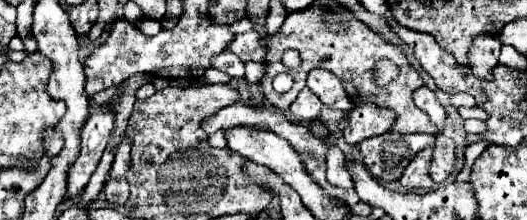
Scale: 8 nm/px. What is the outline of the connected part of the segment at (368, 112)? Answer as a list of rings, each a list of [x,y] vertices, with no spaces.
[[[357,104],[349,112],[349,126],[343,130],[343,138],[349,144],[359,144],[371,136],[385,134],[393,128],[397,114],[389,108],[379,108],[375,104]]]

